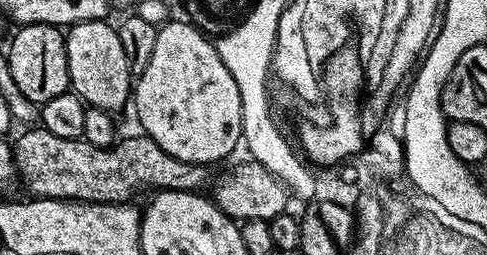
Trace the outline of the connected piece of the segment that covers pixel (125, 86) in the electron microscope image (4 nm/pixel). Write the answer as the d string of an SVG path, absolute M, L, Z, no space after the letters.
M87 20L77 22L64 31L65 47L67 48L67 68L72 93L76 94L86 107L94 106L100 110L117 112L121 105L128 103L135 85L135 75L129 70L127 55L123 52L123 43L119 41L116 25L105 20Z

